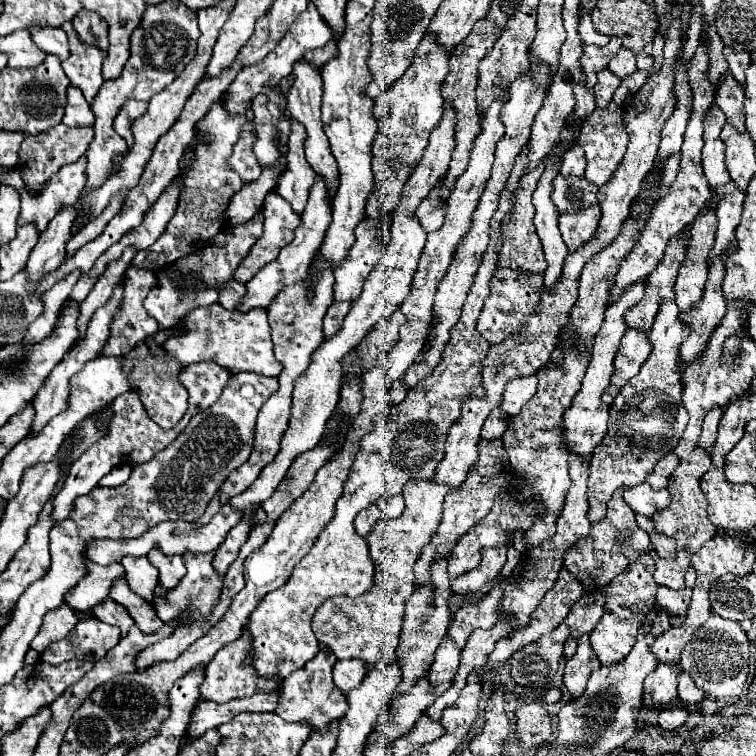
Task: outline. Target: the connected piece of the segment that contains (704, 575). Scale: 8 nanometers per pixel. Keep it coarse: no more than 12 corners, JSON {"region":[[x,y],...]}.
{"region":[[716,536],[692,556],[697,577],[687,611],[710,616],[710,582],[746,576],[754,542]]}

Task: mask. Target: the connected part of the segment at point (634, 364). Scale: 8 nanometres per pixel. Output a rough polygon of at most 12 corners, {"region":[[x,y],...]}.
{"region":[[624,332],[602,402],[640,372],[650,354],[646,334]]}

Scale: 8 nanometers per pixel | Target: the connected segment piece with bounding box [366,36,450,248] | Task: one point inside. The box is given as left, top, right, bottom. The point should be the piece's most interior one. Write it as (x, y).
(406, 114)

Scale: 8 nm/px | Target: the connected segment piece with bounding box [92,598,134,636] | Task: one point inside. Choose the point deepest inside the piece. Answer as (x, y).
(111, 612)

